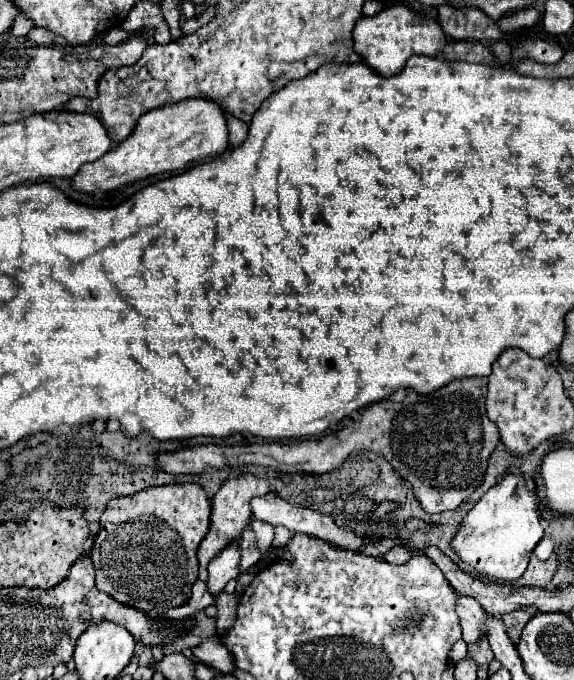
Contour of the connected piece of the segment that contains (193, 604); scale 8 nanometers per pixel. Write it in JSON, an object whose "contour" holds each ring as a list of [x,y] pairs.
{"contour":[[[197,580],[191,589],[191,595],[186,605],[171,609],[171,611],[167,611],[167,613],[157,613],[157,611],[149,611],[149,613],[145,614],[155,618],[165,617],[168,619],[177,620],[193,615],[197,611],[205,609],[213,603],[213,596],[207,591],[206,584],[200,580]]]}

